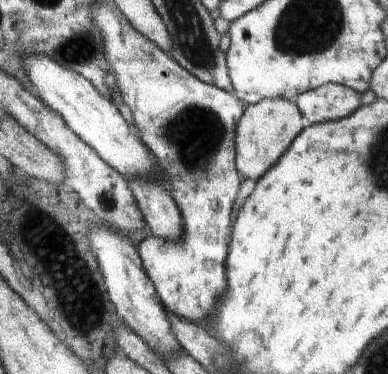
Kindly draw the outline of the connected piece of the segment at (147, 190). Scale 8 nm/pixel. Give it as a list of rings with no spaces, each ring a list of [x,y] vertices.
[[[129,177],[128,184],[151,235],[165,241],[179,239],[183,233],[183,219],[168,190],[155,179]]]

